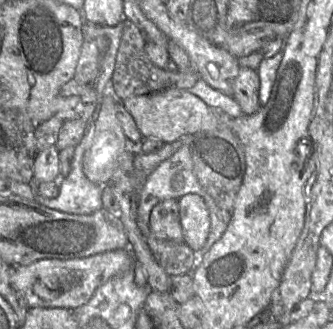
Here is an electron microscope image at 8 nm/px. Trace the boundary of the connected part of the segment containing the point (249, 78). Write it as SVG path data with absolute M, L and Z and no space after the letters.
M240 67L233 83L233 97L243 115L257 113L262 107L259 102L260 79L258 73L247 67Z

